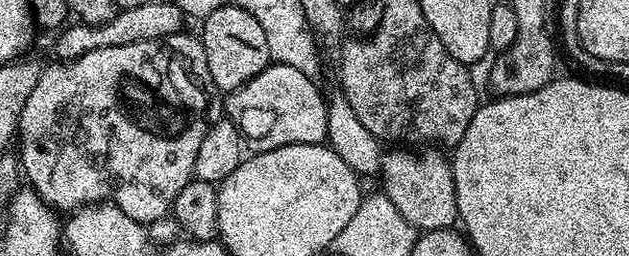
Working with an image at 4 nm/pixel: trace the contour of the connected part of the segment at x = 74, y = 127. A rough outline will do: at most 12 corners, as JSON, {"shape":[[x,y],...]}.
{"shape":[[200,36],[42,72],[17,116],[57,211],[168,218],[215,86]]}

